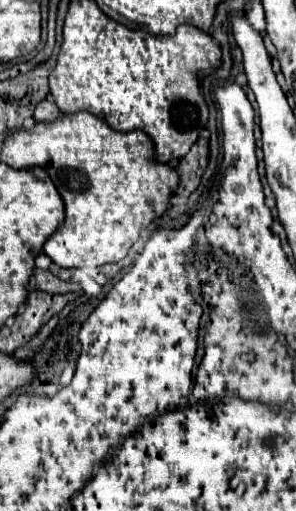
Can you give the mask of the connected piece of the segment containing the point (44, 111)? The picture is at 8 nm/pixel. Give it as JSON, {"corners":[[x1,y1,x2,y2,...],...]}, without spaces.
{"corners":[[44,99,42,103,38,103,38,107,36,107,36,111,34,111,34,119,36,121,54,121,54,119,58,119,62,113,60,113,60,109,56,107,56,103,54,101,48,101,48,99]]}

